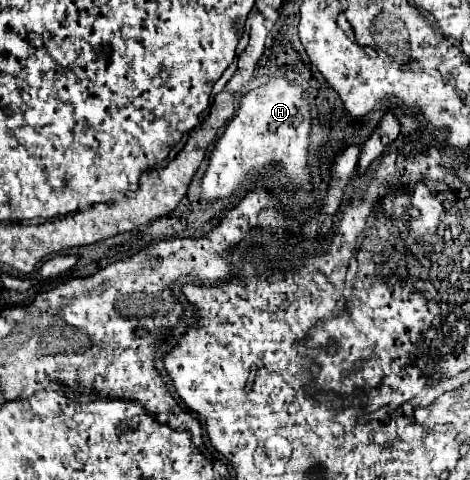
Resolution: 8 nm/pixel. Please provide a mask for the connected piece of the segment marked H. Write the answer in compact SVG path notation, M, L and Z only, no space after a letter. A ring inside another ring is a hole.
M274 77L266 85L260 85L258 89L246 93L240 101L236 117L228 123L222 139L214 147L210 155L210 165L206 169L206 175L202 179L202 197L206 201L218 199L218 197L230 197L232 187L238 187L246 179L246 169L262 169L270 163L278 163L284 167L286 175L298 181L306 191L310 191L310 173L308 173L308 133L310 133L310 119L304 115L308 113L308 103L304 99L302 87L296 83L288 83L284 77Z

